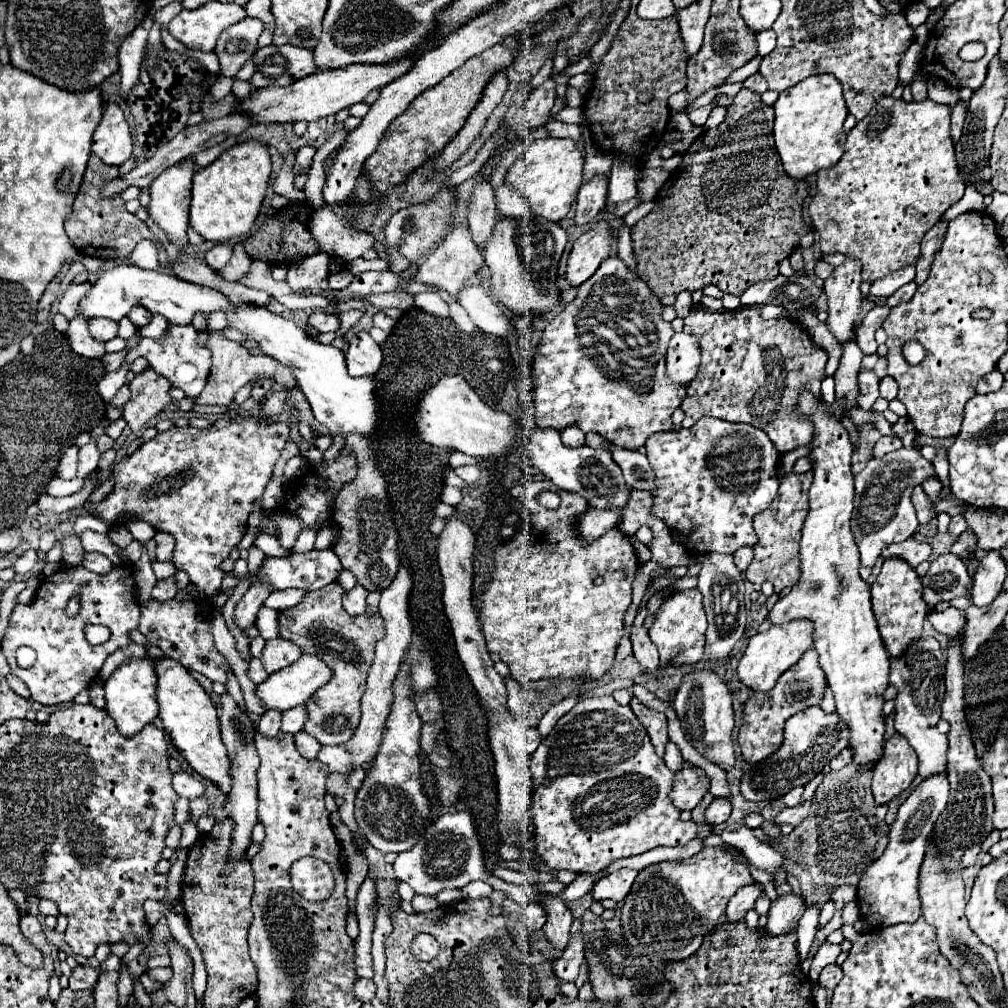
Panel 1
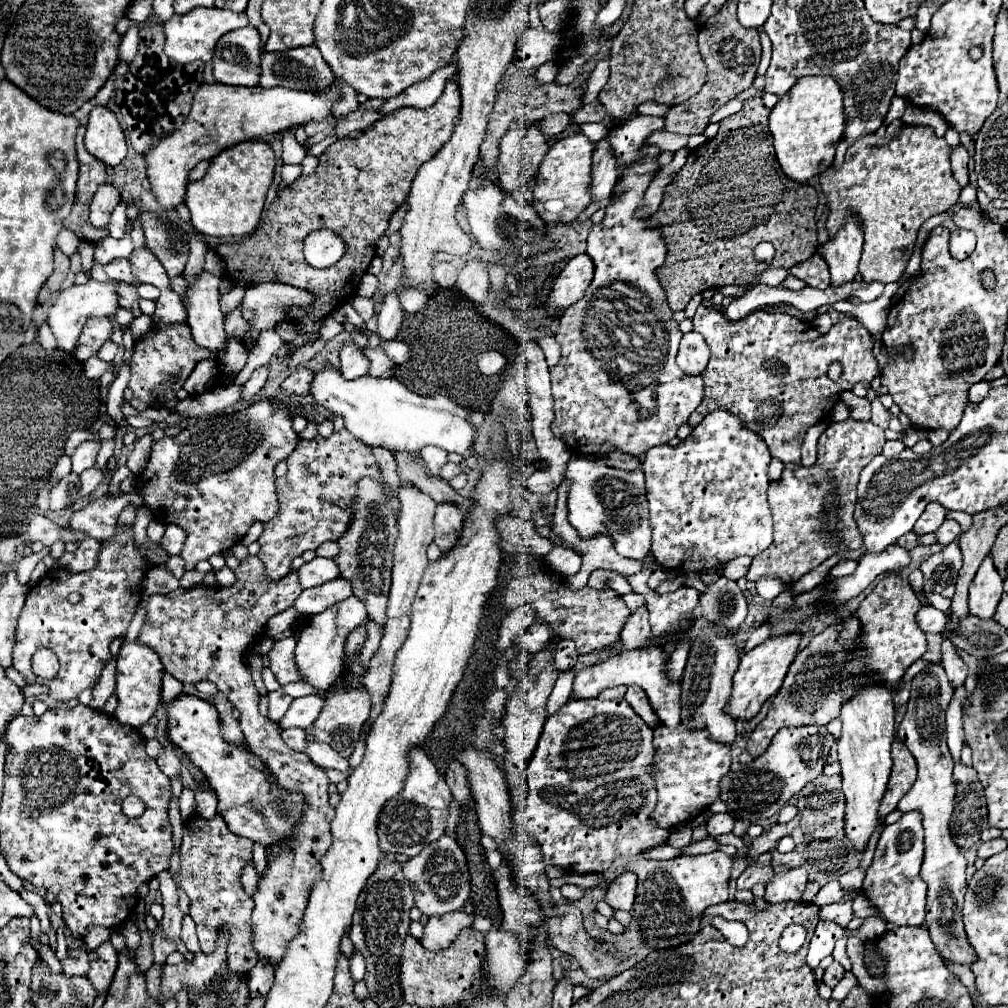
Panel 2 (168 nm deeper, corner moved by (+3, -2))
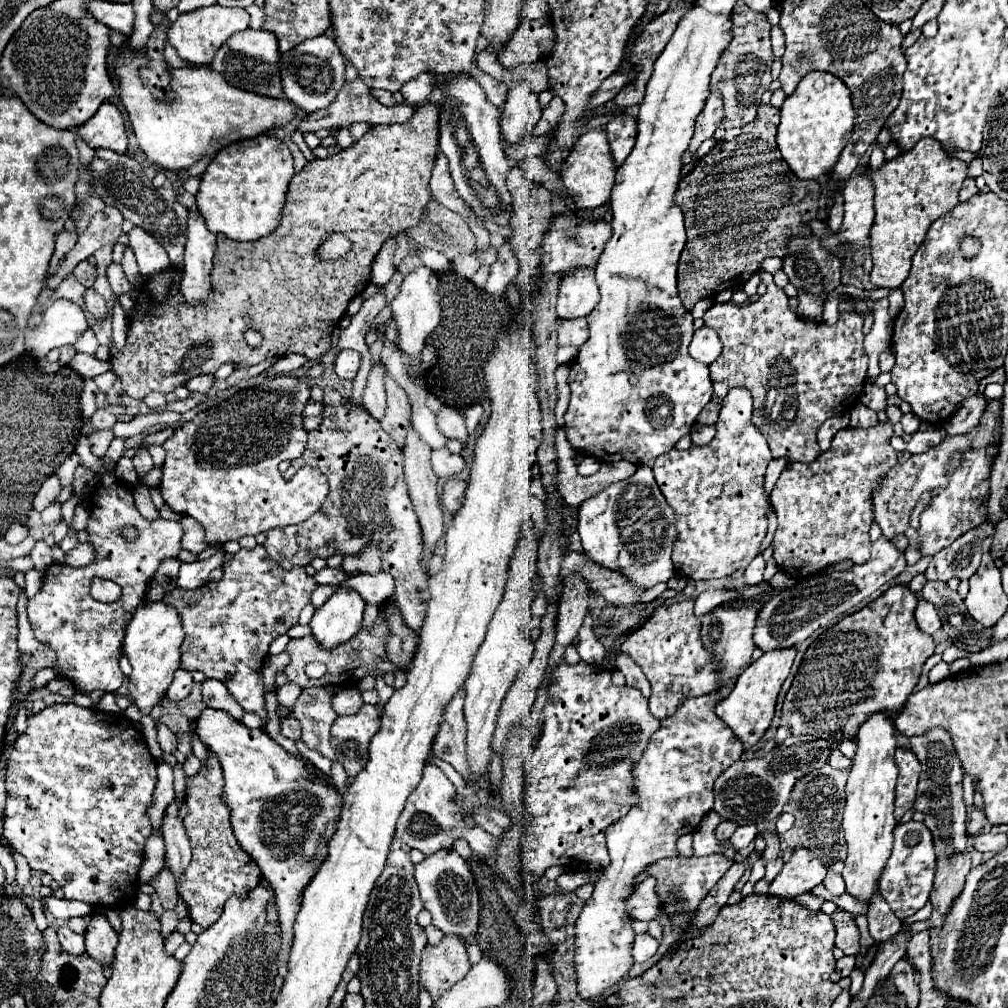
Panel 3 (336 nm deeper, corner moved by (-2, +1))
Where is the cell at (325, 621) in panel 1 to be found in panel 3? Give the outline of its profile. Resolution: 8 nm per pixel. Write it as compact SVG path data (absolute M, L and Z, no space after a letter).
M363 705L355 715L339 715L331 727L331 745L339 763L353 779L369 757L369 741L379 731L379 713L375 705Z

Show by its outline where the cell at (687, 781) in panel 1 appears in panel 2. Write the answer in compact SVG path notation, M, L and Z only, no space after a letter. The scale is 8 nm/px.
M658 726L654 730L654 782L658 790L658 802L652 812L652 820L660 828L674 828L688 824L702 814L720 792L720 780L730 770L730 744L722 744L710 738L706 730L692 730L678 726L674 730Z

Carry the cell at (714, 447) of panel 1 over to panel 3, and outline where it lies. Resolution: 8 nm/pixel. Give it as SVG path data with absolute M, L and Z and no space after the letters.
M735 387L723 399L719 419L715 423L717 433L711 443L703 447L691 445L685 451L671 449L655 459L653 473L655 481L675 511L675 529L677 539L673 543L673 563L675 569L689 579L713 579L727 577L737 569L745 569L753 557L759 553L759 547L767 535L767 513L771 511L769 497L763 487L763 475L767 463L773 459L765 437L751 421L751 395L743 387Z

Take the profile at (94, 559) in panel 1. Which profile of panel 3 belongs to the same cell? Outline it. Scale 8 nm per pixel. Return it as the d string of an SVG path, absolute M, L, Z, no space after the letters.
M79 543L75 549L65 553L65 565L87 567L95 561L95 549L91 543Z

